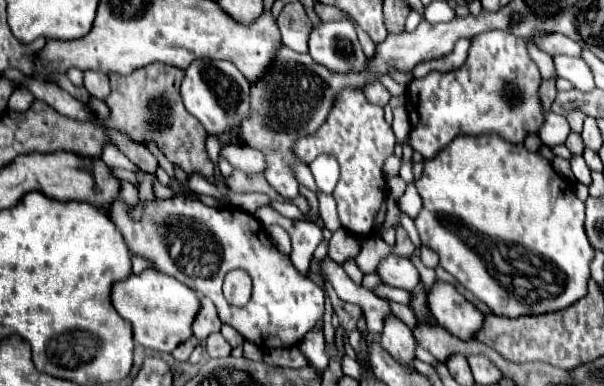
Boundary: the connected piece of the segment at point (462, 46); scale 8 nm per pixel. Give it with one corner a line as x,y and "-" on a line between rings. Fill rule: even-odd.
460,39
452,52
446,55
446,57
434,59
434,61
426,61
422,65
416,65
414,71
412,71
414,77
420,79
420,77
426,77
432,71
452,71
452,69
458,69
466,61
470,45
470,40

